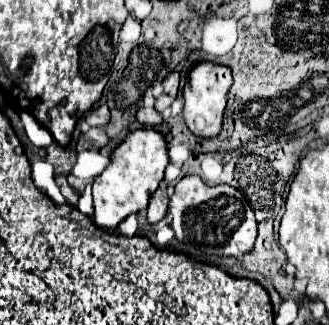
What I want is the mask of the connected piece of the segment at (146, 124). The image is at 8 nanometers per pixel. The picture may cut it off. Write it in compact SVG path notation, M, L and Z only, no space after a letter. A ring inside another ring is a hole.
M142 107L141 110L137 112L136 119L139 120L139 124L141 124L143 128L155 128L155 126L159 126L159 124L163 122L161 114L159 114L155 108L150 107Z

